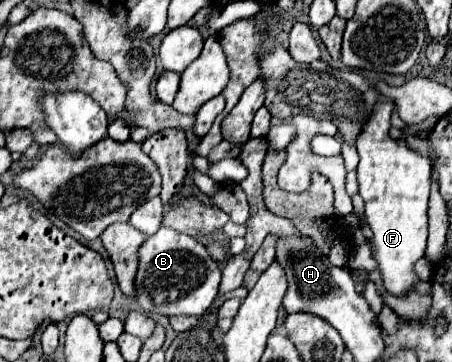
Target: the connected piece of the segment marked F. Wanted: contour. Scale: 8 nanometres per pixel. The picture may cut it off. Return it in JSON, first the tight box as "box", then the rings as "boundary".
{"box":[356,102,430,296],"boundary":[[[380,102],[372,116],[368,118],[362,134],[356,140],[360,164],[358,164],[358,184],[360,184],[360,196],[364,200],[364,218],[372,230],[372,238],[368,240],[372,258],[378,264],[384,288],[392,296],[404,296],[408,294],[414,284],[420,280],[414,266],[420,258],[424,258],[426,252],[426,240],[428,240],[428,196],[430,196],[430,160],[408,150],[406,144],[398,144],[390,138],[390,114],[392,114],[392,102]]]}

